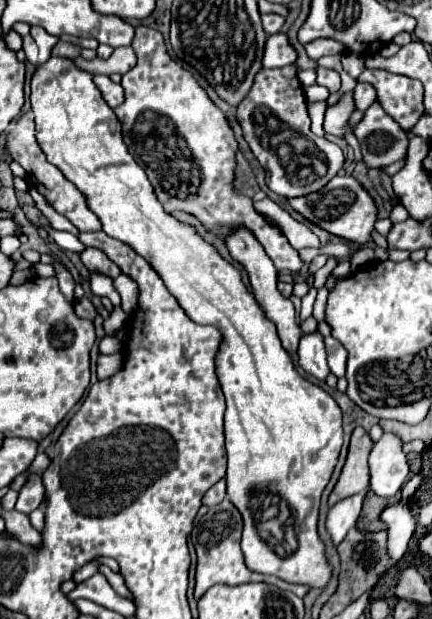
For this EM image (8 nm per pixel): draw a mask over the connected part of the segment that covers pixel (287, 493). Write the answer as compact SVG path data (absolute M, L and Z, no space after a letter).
M49 57L49 61L45 61L43 65L37 65L33 77L31 77L31 111L35 115L35 137L37 137L37 143L41 145L45 157L49 163L53 163L55 167L59 167L63 171L63 175L75 183L75 187L85 193L87 197L87 205L89 209L99 217L99 221L103 223L103 231L113 237L113 239L119 239L127 245L131 245L141 257L145 257L153 269L161 275L161 279L165 281L165 285L169 287L171 295L179 301L179 305L185 309L185 313L195 321L195 323L201 323L201 325L215 325L221 329L221 333L225 335L223 339L223 345L221 345L221 351L217 355L217 375L221 379L221 387L223 387L223 393L225 393L225 399L227 399L227 413L225 413L225 441L227 441L227 455L229 455L229 465L227 465L227 495L231 499L231 503L241 511L243 515L243 531L241 537L241 550L245 555L245 565L249 569L253 569L255 573L263 573L263 575L273 575L273 577L279 577L287 583L299 583L299 585L307 585L307 587L313 587L313 589L325 589L329 579L331 579L331 565L327 563L327 557L325 557L325 543L321 541L319 533L317 533L317 521L319 521L319 503L321 503L321 495L333 475L333 469L337 465L337 459L339 459L339 453L341 453L341 447L343 447L343 427L341 427L341 409L339 405L335 403L335 399L325 393L319 385L303 379L289 353L283 349L279 337L277 337L277 329L271 325L269 319L265 319L261 307L257 305L255 297L247 291L247 287L243 285L241 281L241 273L231 265L227 263L209 243L205 243L193 227L185 225L185 223L179 223L175 217L171 217L169 213L163 211L161 203L157 201L155 193L153 193L153 187L145 175L145 171L135 163L135 159L127 153L127 145L123 143L121 139L121 125L113 113L113 109L103 101L101 93L97 91L95 83L93 83L93 75L79 69L73 59L67 59L67 57Z

